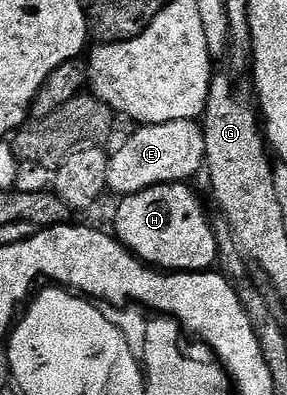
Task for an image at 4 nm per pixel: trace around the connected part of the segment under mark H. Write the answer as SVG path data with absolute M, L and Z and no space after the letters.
M168 182L162 186L152 186L143 192L126 194L117 206L117 215L113 218L112 233L129 251L148 266L166 272L187 272L199 274L209 272L218 265L217 241L211 221L211 214L205 211L201 198L192 190L192 185L184 182Z

